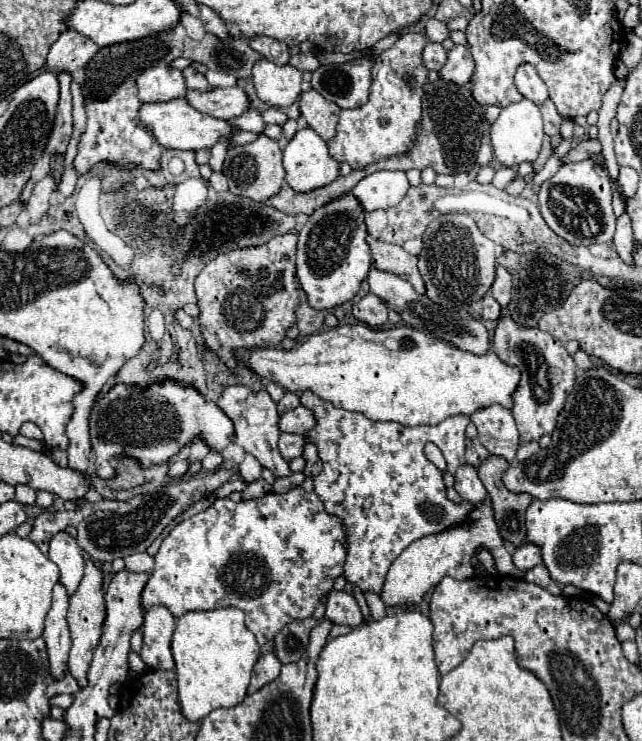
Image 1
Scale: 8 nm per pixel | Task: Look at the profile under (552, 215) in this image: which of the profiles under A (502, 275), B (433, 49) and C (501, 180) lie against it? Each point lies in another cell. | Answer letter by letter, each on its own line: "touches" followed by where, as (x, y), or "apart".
A: apart
B: apart
C: apart

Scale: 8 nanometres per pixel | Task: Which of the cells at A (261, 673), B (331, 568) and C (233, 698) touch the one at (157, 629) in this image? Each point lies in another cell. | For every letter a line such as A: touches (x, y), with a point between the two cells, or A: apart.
A: apart
B: touches (165, 608)
C: touches (170, 645)

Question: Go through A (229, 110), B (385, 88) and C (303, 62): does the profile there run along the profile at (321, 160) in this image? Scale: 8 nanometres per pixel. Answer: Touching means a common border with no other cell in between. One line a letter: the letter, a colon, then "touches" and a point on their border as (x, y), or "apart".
A: apart
B: touches (331, 155)
C: apart

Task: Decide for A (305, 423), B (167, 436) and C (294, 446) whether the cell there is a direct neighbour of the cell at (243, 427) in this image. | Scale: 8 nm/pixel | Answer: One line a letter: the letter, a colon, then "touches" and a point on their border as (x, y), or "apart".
A: touches (278, 424)
B: touches (229, 418)
C: touches (279, 449)

